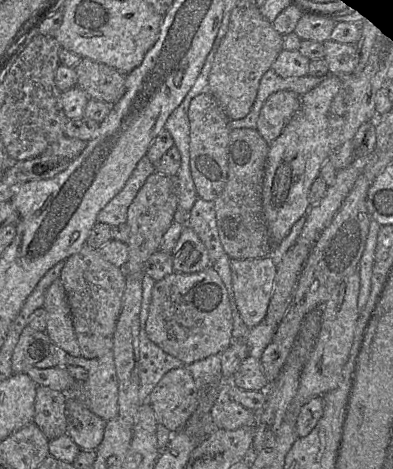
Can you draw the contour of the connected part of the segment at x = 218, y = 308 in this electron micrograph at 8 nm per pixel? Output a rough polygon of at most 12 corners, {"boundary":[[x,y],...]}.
{"boundary":[[211,266],[155,283],[147,335],[185,365],[234,341]]}

